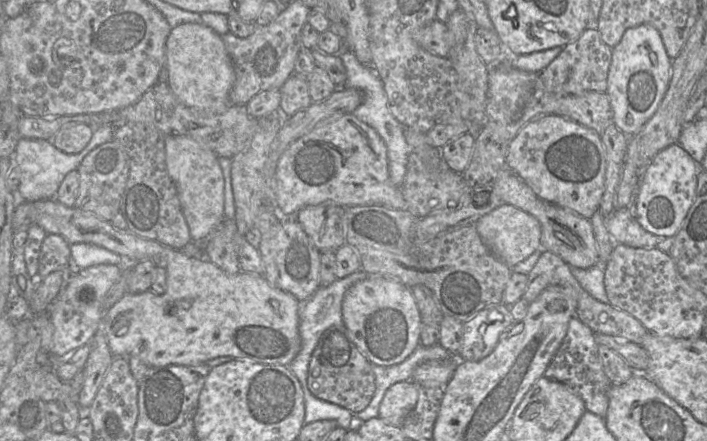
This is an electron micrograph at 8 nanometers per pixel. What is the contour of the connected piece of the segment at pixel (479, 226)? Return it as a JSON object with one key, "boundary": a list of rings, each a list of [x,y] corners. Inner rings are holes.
{"boundary":[[[503,204],[495,208],[477,220],[474,225],[489,251],[510,268],[541,249],[539,221],[534,216],[510,204]]]}

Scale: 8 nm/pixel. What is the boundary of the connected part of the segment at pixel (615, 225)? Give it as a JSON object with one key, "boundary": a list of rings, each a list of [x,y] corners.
{"boundary":[[[634,204],[613,210],[606,218],[605,225],[615,244],[633,248],[653,249],[666,237],[659,237],[646,231],[637,221]]]}

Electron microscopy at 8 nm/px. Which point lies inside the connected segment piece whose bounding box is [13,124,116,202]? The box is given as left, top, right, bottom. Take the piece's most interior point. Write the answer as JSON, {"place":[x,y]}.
{"place":[42,166]}

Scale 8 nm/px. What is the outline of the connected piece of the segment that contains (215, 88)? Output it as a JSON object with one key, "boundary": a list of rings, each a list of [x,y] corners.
{"boundary":[[[180,24],[171,31],[165,44],[166,83],[185,106],[206,115],[220,115],[230,107],[230,91],[236,74],[221,35],[204,24]]]}

